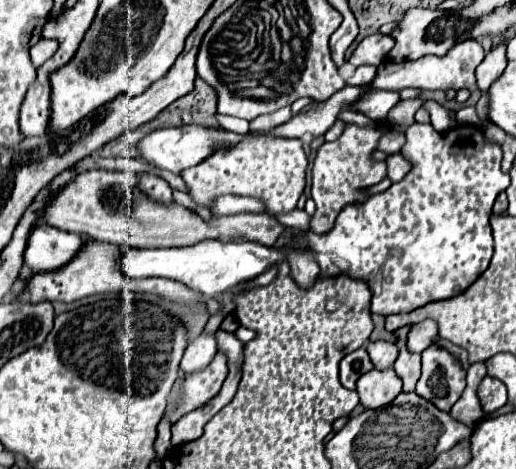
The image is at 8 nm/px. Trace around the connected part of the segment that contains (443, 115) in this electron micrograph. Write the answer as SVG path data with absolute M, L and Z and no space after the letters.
M428 100L424 103L423 108L429 112L431 121L433 122L431 124L438 132L446 132L446 130L458 126L456 120L450 120L449 110L437 102Z

